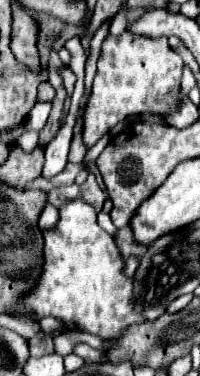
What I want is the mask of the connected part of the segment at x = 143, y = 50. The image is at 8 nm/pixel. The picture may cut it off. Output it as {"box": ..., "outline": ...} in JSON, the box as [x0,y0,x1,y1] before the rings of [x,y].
{"box":[82,32,182,148],"outline":[[[124,32],[122,36],[106,36],[98,60],[92,94],[84,110],[82,140],[92,148],[110,128],[132,114],[166,114],[176,108],[176,90],[182,78],[182,58],[168,48],[166,38],[140,38]]]}

